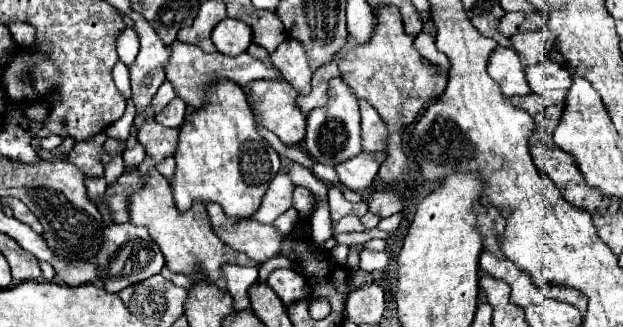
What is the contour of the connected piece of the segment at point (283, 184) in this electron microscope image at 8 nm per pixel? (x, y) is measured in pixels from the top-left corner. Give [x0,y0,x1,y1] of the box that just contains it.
[252,174,294,224]

